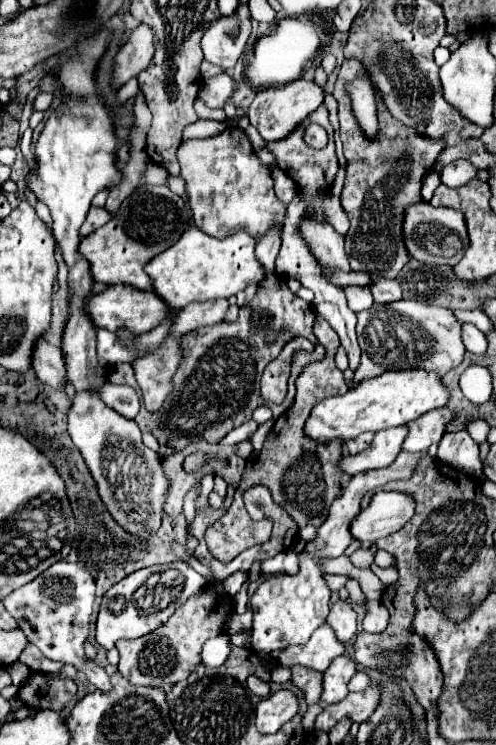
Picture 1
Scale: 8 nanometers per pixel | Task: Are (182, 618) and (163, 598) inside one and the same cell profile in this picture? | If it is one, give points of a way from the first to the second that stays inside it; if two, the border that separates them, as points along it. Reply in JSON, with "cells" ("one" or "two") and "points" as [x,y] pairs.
{"cells":"two","points":[[144,635],[151,634],[151,631],[156,631],[161,625],[164,625],[189,597],[196,595],[196,592],[201,592],[206,586]]}

